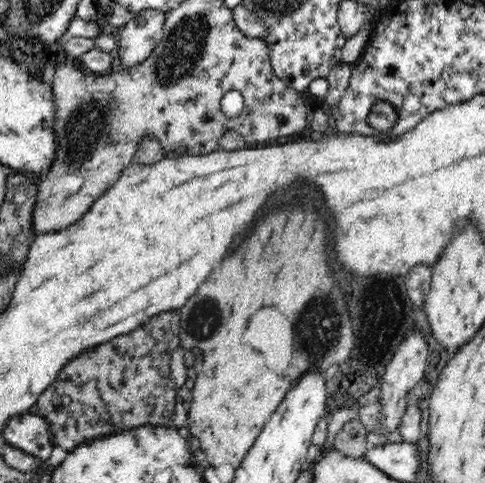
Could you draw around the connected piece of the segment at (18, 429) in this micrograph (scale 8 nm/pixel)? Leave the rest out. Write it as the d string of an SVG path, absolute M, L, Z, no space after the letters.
M22 412L12 416L2 432L2 442L6 442L28 453L41 466L47 463L55 444L52 442L49 424L40 416Z

